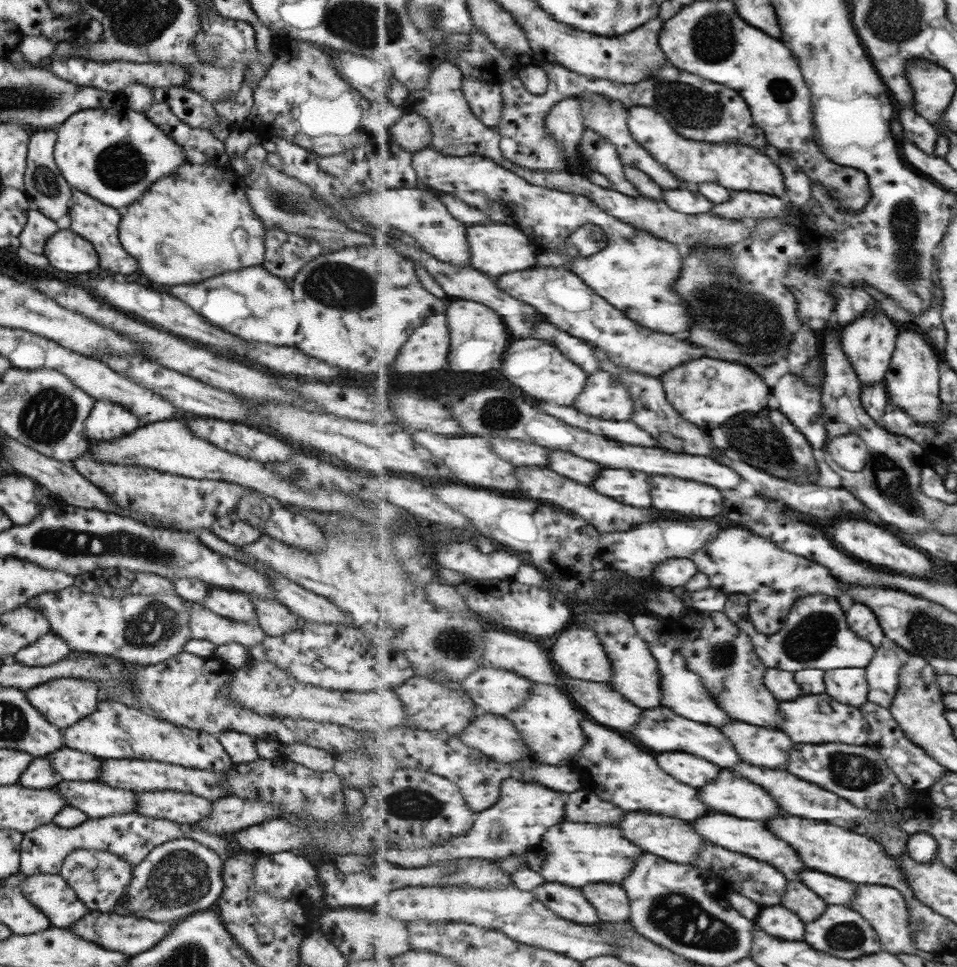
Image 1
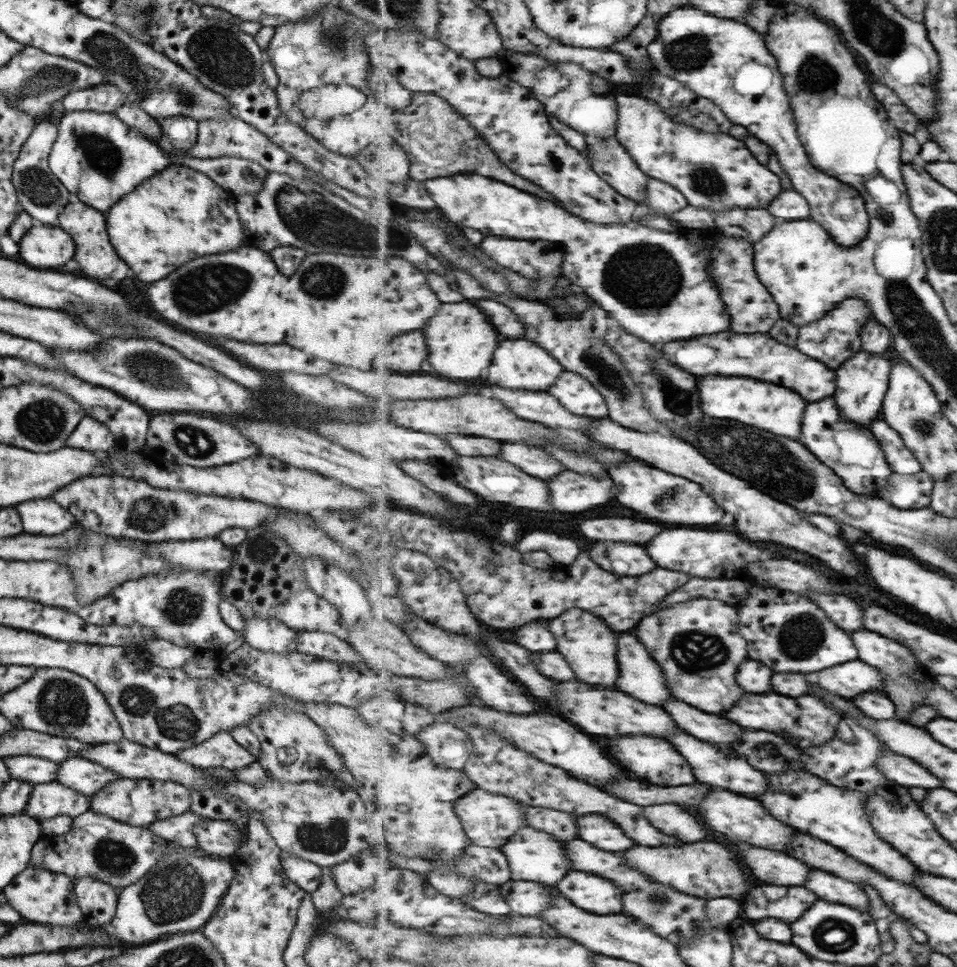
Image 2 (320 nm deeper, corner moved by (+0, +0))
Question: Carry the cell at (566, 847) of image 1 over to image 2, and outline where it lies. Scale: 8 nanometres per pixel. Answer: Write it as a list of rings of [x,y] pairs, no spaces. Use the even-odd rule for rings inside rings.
[[[529,826],[520,828],[507,844],[500,849],[508,856],[513,880],[528,880],[547,886],[555,886],[574,870],[568,858],[565,841],[557,840],[548,832]]]

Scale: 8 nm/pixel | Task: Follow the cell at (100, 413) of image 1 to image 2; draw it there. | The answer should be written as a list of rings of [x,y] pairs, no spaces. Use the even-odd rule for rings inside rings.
[[[89,416],[81,418],[65,442],[65,447],[77,448],[91,453],[108,452],[113,449],[114,445],[113,435],[105,429],[105,425]]]

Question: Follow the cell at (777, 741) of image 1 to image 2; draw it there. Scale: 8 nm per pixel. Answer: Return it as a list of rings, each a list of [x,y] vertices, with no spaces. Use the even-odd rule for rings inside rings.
[[[669,700],[665,704],[665,710],[673,716],[673,720],[677,720],[679,728],[683,728],[685,732],[705,740],[705,742],[717,742],[717,744],[731,744],[735,740],[741,738],[741,734],[745,732],[739,724],[727,720],[727,718],[719,718],[707,712],[701,712],[699,708],[693,708],[687,702],[681,700]]]

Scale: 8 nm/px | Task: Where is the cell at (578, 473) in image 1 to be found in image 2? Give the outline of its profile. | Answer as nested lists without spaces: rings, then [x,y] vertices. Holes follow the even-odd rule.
[[[502,442],[498,457],[524,470],[525,473],[543,480],[555,478],[563,470],[567,470],[559,460],[551,458],[539,446],[527,444],[509,444]]]

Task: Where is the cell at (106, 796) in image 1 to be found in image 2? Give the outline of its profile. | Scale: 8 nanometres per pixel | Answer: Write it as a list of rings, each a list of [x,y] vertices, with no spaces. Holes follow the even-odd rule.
[[[39,783],[32,786],[22,814],[34,818],[37,822],[53,818],[58,814],[74,818],[87,810],[87,802],[89,802],[89,798],[85,798],[61,784]]]

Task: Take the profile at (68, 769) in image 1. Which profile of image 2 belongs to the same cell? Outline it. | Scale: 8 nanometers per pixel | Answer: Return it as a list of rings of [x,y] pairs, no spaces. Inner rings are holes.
[[[8,756],[1,758],[11,780],[21,780],[33,785],[51,782],[55,778],[57,764],[37,756]]]

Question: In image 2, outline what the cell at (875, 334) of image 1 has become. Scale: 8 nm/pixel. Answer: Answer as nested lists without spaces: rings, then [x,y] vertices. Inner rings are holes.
[[[862,350],[836,370],[837,392],[834,396],[845,419],[870,427],[873,421],[877,421],[877,418],[881,417],[884,398],[889,390],[892,367],[891,362],[881,357],[881,354]]]

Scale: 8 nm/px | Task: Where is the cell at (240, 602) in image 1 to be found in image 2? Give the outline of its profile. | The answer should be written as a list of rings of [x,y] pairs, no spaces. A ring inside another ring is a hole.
[[[245,618],[243,642],[266,653],[296,651],[296,631],[275,618]]]

